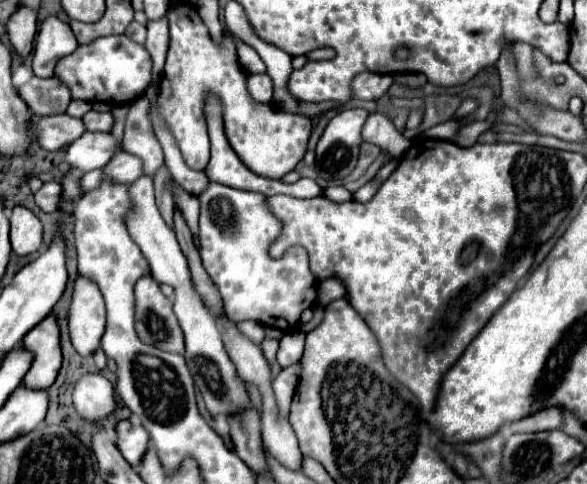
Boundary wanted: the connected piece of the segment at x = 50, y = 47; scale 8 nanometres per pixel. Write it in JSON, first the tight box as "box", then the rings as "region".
{"box":[33,16,77,78],"region":[[[49,16],[35,38],[33,50],[33,72],[39,78],[53,78],[55,66],[67,54],[77,50],[77,40],[69,24],[61,22],[57,16]]]}

